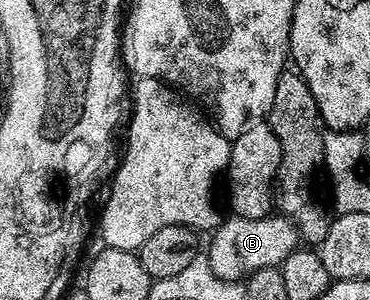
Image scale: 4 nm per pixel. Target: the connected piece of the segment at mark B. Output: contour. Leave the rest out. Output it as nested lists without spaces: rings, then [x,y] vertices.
[[[273,213],[261,219],[232,215],[211,232],[206,256],[210,269],[226,282],[247,280],[258,269],[280,267],[285,257],[301,242],[300,232],[285,215]]]

